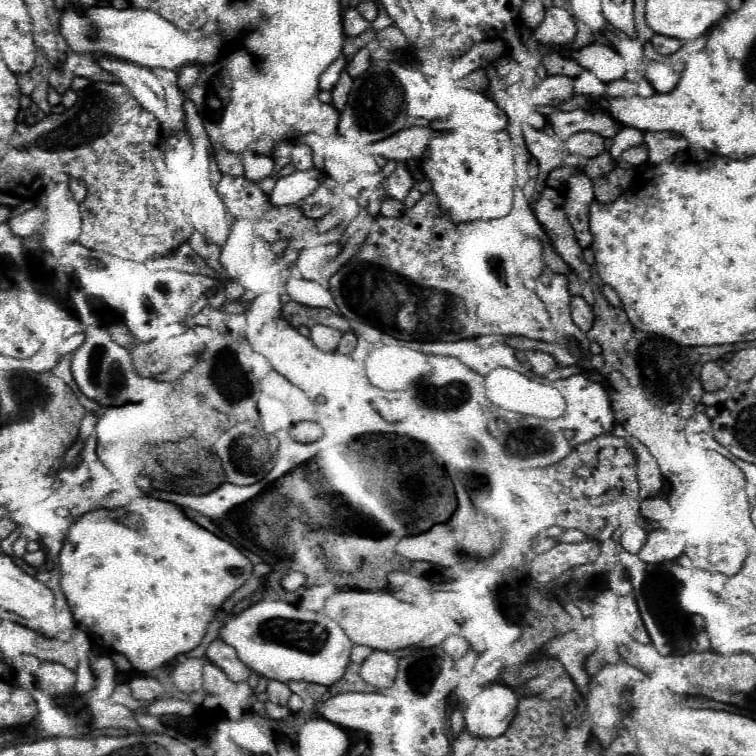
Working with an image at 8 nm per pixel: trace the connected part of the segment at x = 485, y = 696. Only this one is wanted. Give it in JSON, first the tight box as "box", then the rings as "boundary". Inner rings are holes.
{"box":[464,682,518,738],"boundary":[[[500,682],[486,686],[464,710],[466,730],[480,738],[496,738],[510,726],[518,706],[516,692]]]}

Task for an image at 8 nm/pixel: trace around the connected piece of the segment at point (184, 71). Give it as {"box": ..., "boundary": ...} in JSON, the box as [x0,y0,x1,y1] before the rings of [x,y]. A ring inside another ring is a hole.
{"box":[178,64,200,92],"boundary":[[[186,64],[186,66],[182,66],[180,72],[178,72],[178,86],[184,92],[188,92],[196,84],[198,74],[200,74],[200,66],[198,64]]]}

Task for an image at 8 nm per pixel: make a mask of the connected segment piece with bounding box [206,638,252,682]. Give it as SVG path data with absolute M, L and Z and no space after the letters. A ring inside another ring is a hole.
M220 638L214 640L214 642L208 646L206 658L208 658L212 664L220 666L220 668L228 674L228 678L230 678L232 682L242 682L242 680L246 680L246 678L252 674L252 670L236 656L236 650L234 650L232 646L228 646L226 642L222 642Z

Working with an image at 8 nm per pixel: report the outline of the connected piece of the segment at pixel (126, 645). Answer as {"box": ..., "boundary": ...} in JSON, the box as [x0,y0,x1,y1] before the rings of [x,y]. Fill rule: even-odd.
{"box":[60,496,252,674],"boundary":[[[142,496],[142,498],[134,498],[124,508],[116,508],[116,510],[96,508],[96,510],[86,512],[84,516],[80,516],[70,526],[66,542],[64,542],[62,550],[60,550],[60,574],[62,574],[60,576],[60,588],[66,594],[66,600],[70,604],[70,610],[72,610],[72,616],[76,620],[76,624],[82,629],[86,628],[88,632],[100,636],[106,646],[109,646],[109,649],[124,654],[138,672],[150,674],[152,670],[156,670],[162,664],[166,664],[172,658],[176,658],[178,654],[186,654],[186,652],[194,650],[202,642],[208,624],[214,620],[214,616],[222,608],[224,600],[230,594],[234,594],[252,576],[252,562],[236,546],[232,546],[228,540],[222,540],[216,534],[212,534],[206,528],[202,528],[196,522],[192,522],[184,514],[184,510],[180,506],[176,506],[172,502],[164,502],[164,500],[152,498],[152,496]]]}

